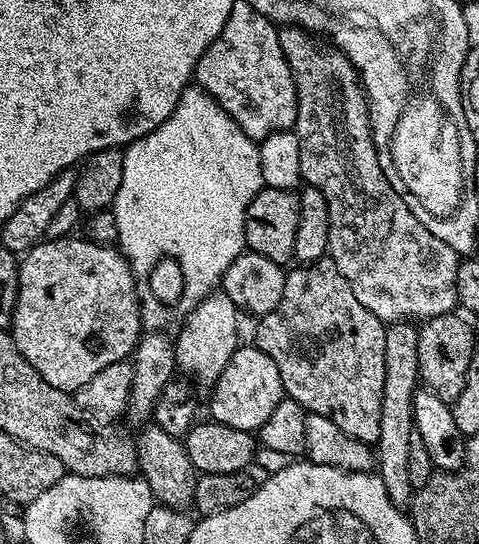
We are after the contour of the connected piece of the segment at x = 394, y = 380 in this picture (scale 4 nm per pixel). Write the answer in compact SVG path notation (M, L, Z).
M392 322L385 332L385 388L381 396L381 432L377 443L377 473L389 492L389 500L403 508L411 501L413 493L409 484L409 436L415 433L415 409L413 400L415 391L420 385L419 357L417 356L418 329L411 322Z

